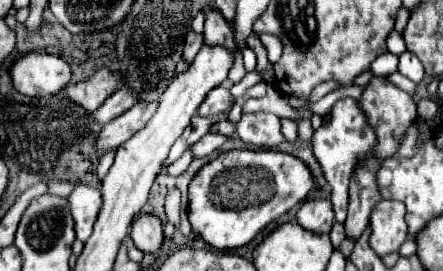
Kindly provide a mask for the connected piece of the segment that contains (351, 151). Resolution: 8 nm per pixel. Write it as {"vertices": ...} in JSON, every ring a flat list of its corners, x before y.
{"vertices":[[343,99,343,101,337,101,333,107,331,107,331,123,327,127,319,127,313,135,313,145,315,145,315,157,317,161,321,163,323,167,323,173,325,173,325,179,329,181,331,189,333,189,333,211,335,211,335,219,339,223,345,221,347,217,347,189,349,189,349,179,351,179,351,173,357,165,357,161,361,159,363,153,367,153,369,149,375,147,375,133,373,129,369,127,365,115,361,113,361,109,357,107,355,99]]}

